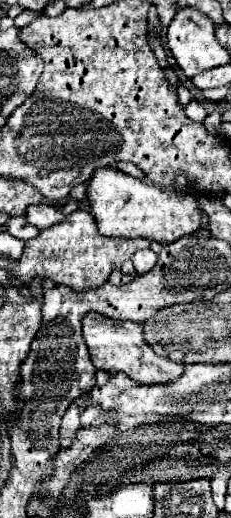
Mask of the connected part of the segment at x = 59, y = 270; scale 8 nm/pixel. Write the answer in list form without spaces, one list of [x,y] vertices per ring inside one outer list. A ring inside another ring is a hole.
[[[73,211],[65,217],[59,225],[53,225],[51,229],[41,231],[35,239],[29,239],[25,243],[25,251],[21,255],[19,263],[19,279],[23,283],[31,281],[33,277],[51,279],[59,285],[69,285],[77,291],[99,287],[103,285],[113,269],[119,269],[125,259],[135,253],[135,249],[149,247],[149,239],[123,239],[123,237],[103,237],[97,229],[97,221],[87,211]],[[67,263],[67,265],[65,265]],[[71,263],[71,269],[69,269]]]

